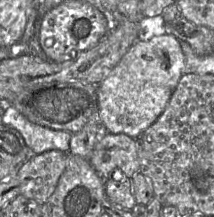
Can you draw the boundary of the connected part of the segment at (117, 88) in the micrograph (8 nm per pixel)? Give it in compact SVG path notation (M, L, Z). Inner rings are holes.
M173 35L138 40L108 76L97 86L100 117L112 134L126 134L136 140L164 112L184 74L185 56L180 40Z

